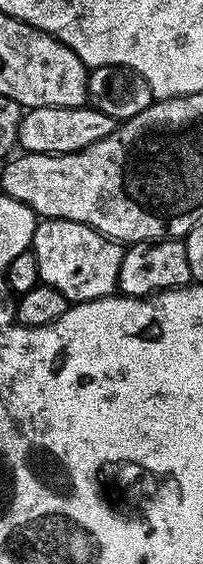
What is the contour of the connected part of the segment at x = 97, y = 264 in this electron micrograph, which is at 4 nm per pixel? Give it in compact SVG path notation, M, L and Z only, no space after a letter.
M41 218L37 222L30 250L38 261L40 282L58 289L69 304L117 294L116 282L122 269L125 248L116 240L98 233L89 223Z

